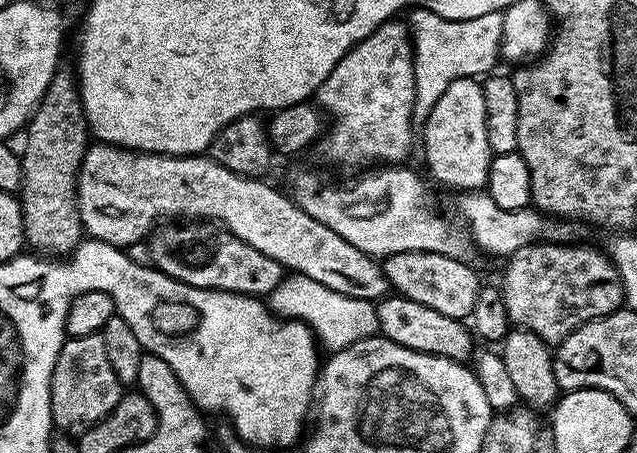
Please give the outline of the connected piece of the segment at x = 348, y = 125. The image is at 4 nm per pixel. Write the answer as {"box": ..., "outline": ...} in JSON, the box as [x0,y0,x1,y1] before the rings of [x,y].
{"box":[315,21,415,169],"outline":[[[400,21],[384,23],[374,33],[370,33],[370,37],[366,37],[361,43],[355,43],[346,53],[346,57],[342,57],[342,61],[334,65],[330,77],[326,77],[326,81],[316,91],[315,102],[325,112],[328,110],[332,114],[332,123],[330,119],[330,126],[322,139],[324,155],[332,163],[368,169],[373,165],[400,165],[407,160],[404,158],[412,147],[414,131],[415,61],[409,24],[404,21],[396,22]]]}

